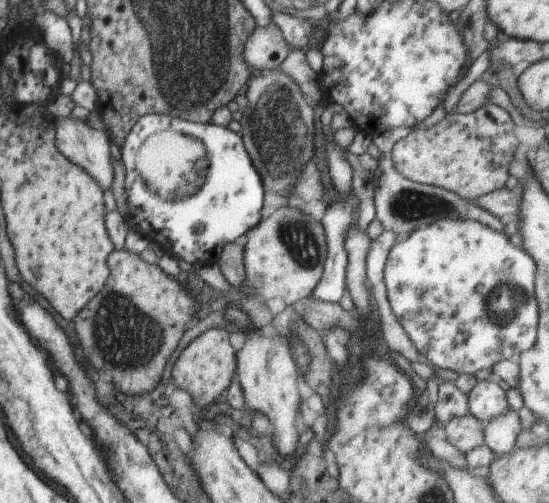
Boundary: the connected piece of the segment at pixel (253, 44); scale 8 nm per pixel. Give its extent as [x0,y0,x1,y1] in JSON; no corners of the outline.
[246,23,290,70]

